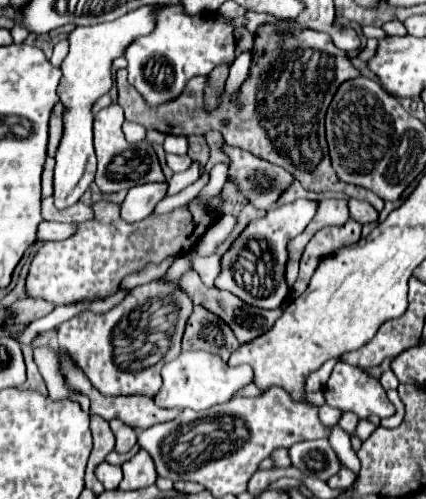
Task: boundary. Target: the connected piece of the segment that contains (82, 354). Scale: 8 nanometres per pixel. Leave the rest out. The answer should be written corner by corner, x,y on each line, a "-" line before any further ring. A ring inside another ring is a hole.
153,280
129,290
123,302
107,312
85,310
63,322
57,328
57,344
101,394
155,396
161,388
161,368
181,352
181,338
191,312
193,300
181,292
177,282

